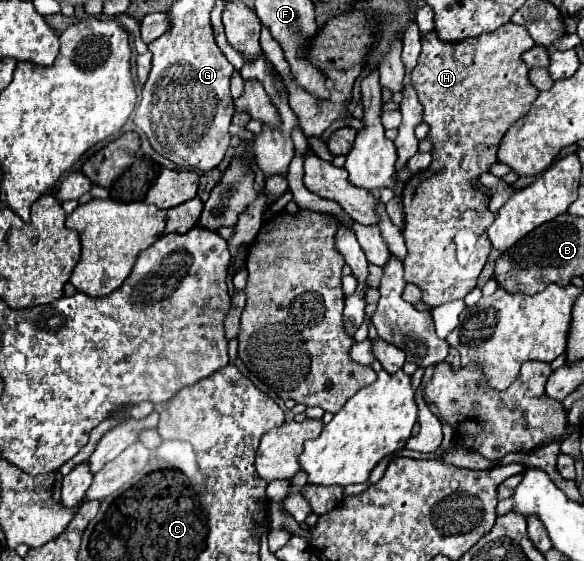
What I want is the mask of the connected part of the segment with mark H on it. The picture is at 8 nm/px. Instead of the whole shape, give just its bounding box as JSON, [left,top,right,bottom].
[402,23,538,307]

